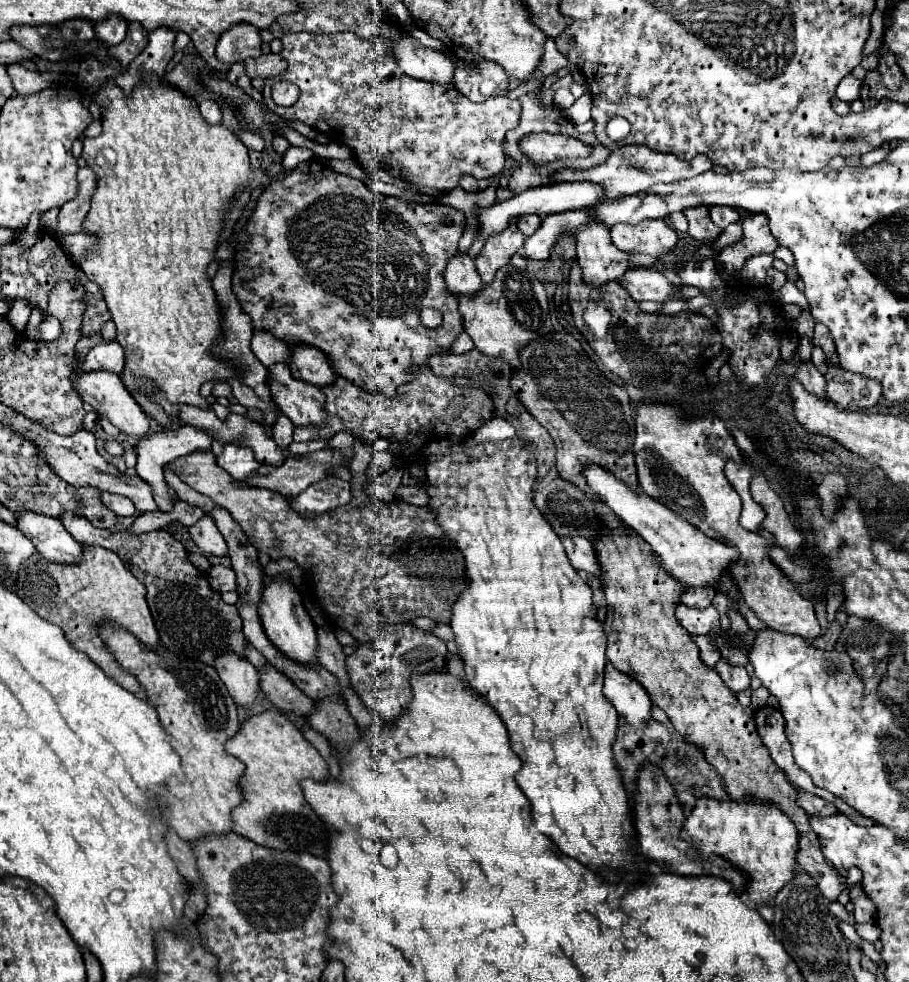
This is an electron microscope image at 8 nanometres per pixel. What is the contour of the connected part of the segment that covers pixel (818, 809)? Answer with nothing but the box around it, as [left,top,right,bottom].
[797,789,837,817]

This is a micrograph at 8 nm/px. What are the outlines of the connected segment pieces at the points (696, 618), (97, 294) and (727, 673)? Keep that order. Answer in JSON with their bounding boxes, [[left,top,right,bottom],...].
[[675,603,721,633],[83,279,111,335],[715,657,749,693]]

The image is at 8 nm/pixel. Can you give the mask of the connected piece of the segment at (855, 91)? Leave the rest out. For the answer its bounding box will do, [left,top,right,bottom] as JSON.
[835,75,861,103]

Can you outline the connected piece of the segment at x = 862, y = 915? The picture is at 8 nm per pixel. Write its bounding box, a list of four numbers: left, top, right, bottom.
[845,885,875,923]

